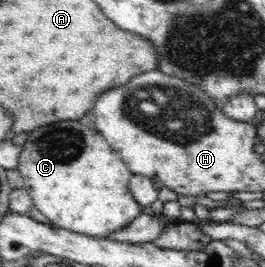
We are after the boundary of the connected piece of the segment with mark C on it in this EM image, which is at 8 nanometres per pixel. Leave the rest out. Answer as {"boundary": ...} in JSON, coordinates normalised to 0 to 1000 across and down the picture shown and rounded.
{"boundary":[[[253,446],[140,479],[83,547],[68,633],[125,772],[196,843],[351,891],[396,891],[502,835],[536,798],[536,779],[483,708],[494,640],[457,607],[449,581],[408,532],[358,483],[321,468],[328,461],[313,453]]]}

